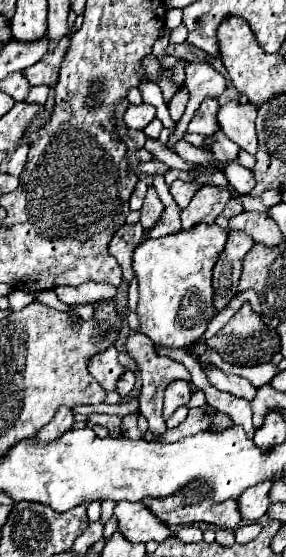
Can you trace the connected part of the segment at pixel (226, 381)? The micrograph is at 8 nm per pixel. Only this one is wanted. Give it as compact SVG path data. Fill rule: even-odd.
M208 368L206 372L208 380L222 392L230 392L234 394L236 398L244 398L244 400L254 400L256 396L256 386L252 386L250 380L244 380L242 376L226 376L222 370L218 368Z

